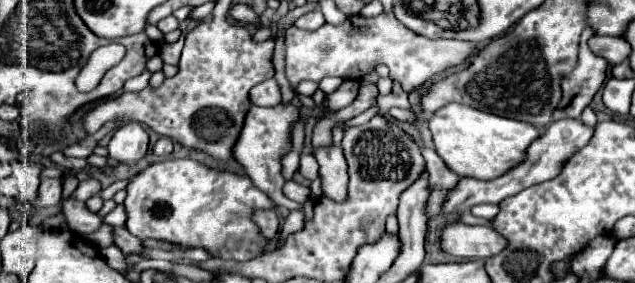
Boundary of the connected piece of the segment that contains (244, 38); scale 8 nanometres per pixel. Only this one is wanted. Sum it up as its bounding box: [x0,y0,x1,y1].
[84,21,274,159]

